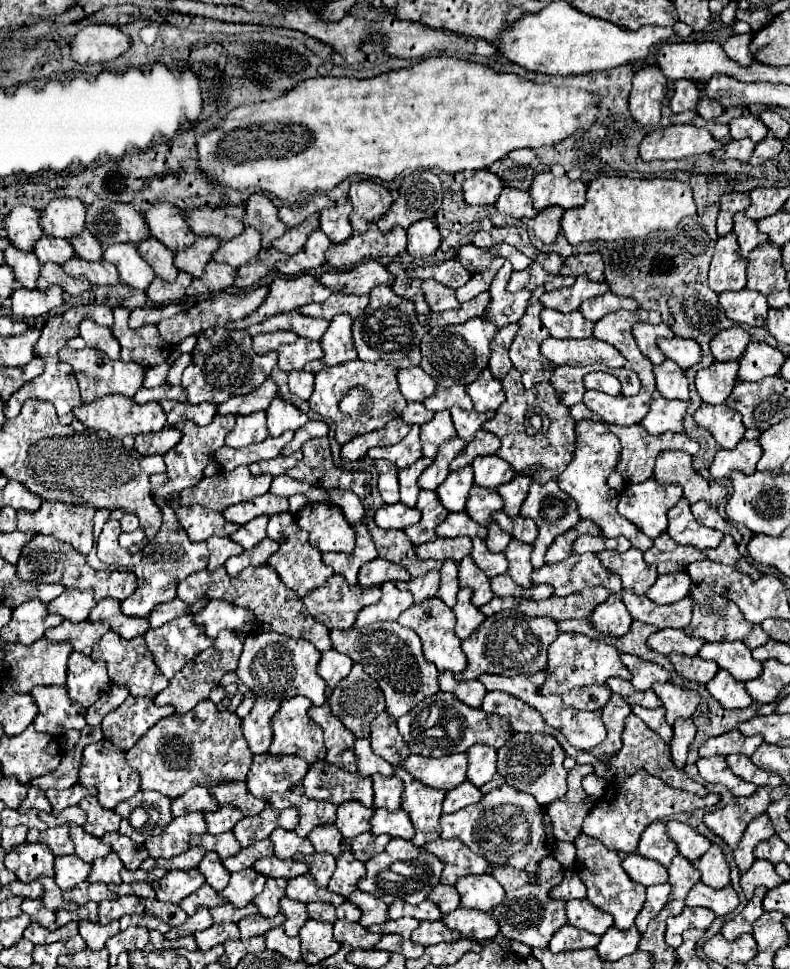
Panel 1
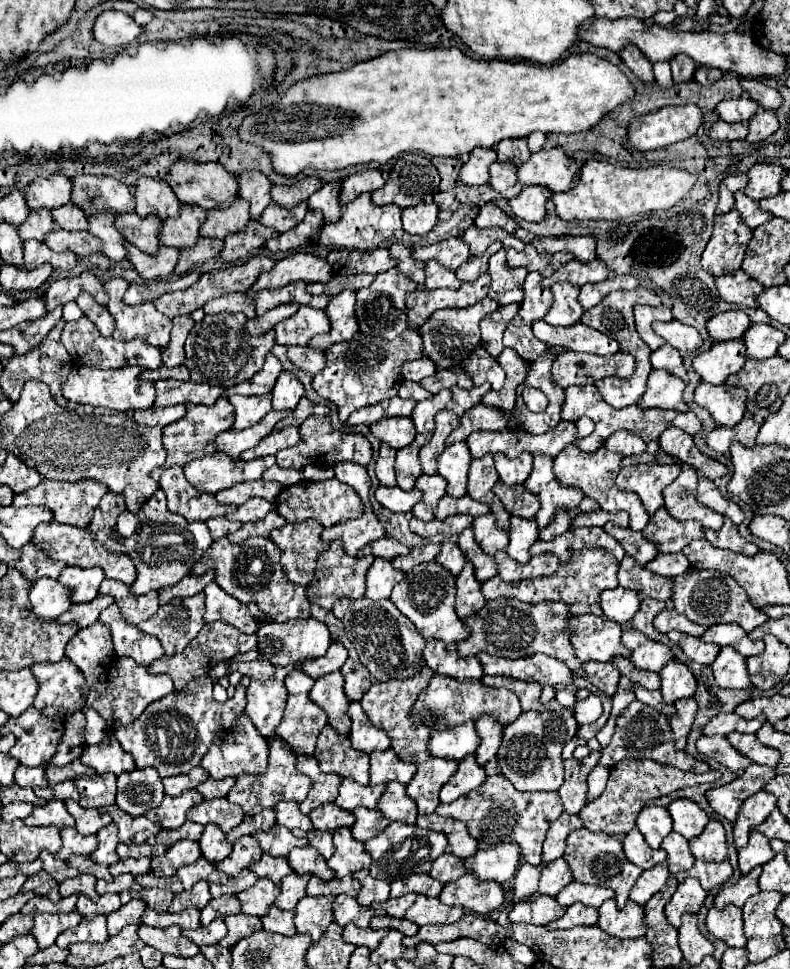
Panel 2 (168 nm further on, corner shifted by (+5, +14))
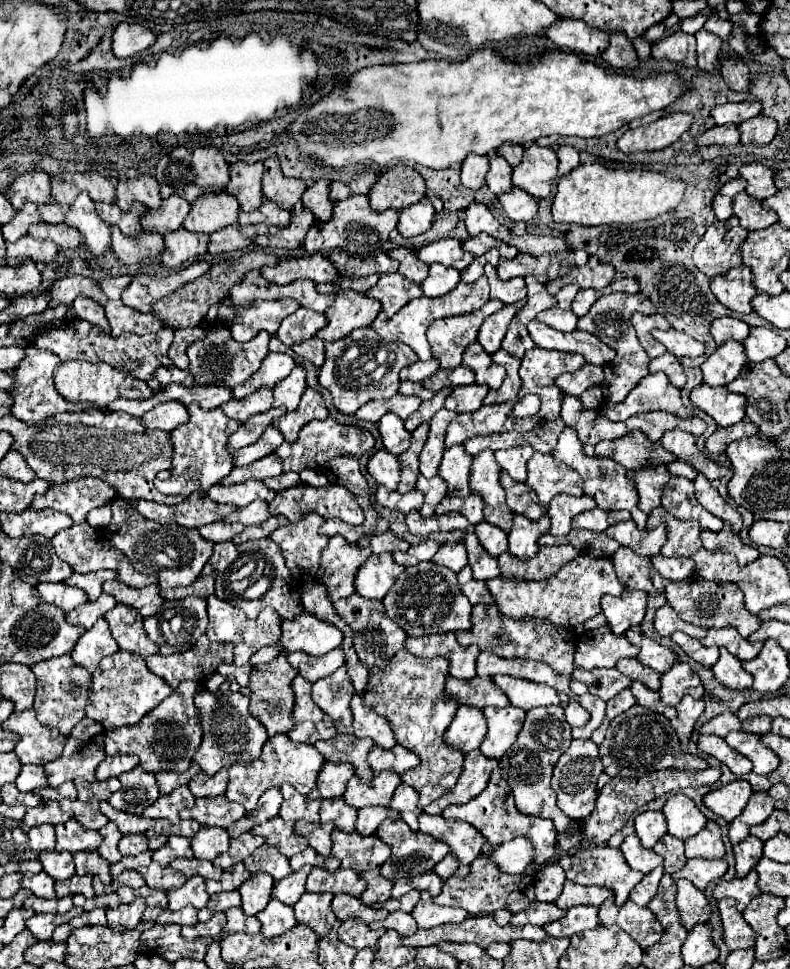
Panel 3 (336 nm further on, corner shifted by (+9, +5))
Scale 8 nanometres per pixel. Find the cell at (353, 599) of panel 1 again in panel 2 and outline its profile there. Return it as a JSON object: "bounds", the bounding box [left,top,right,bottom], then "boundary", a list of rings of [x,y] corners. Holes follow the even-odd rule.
{"bounds":[305,544,373,612],"boundary":[[[331,544],[317,558],[317,568],[315,568],[313,580],[305,588],[309,602],[317,604],[317,606],[321,606],[321,608],[325,608],[329,612],[337,600],[343,600],[343,598],[359,600],[359,598],[363,598],[363,592],[365,592],[365,574],[367,574],[367,570],[369,570],[371,564],[373,564],[373,556],[349,558],[343,552],[343,548],[339,548],[339,544]]]}

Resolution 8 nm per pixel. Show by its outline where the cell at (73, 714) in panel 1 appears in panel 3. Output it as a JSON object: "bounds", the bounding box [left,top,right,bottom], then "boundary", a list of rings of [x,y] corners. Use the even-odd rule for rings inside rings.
{"bounds":[31,655,91,737],"boundary":[[[63,655],[57,659],[47,659],[31,665],[31,671],[37,677],[37,695],[35,695],[35,713],[37,719],[47,725],[63,731],[67,737],[71,735],[71,729],[81,721],[85,715],[85,707],[89,701],[89,685],[91,685],[91,673],[77,665],[71,655]]]}

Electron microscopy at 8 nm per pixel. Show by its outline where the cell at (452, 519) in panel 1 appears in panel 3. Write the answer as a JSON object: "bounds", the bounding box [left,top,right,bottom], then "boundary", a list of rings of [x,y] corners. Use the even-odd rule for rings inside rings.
{"bounds":[435,493,485,525],"boundary":[[[471,493],[469,497],[445,497],[437,505],[435,515],[445,515],[449,511],[459,511],[473,525],[477,525],[479,521],[483,521],[483,507],[485,507],[485,501],[483,501],[483,497],[479,497],[479,493]]]}

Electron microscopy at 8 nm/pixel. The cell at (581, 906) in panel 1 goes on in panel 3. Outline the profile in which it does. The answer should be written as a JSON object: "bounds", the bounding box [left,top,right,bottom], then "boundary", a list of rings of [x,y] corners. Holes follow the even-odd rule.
{"bounds":[555,881,613,909],"boundary":[[[565,881],[561,895],[557,897],[555,905],[559,909],[571,909],[573,905],[595,905],[599,907],[607,897],[611,897],[613,893],[607,887],[585,887],[573,881]]]}

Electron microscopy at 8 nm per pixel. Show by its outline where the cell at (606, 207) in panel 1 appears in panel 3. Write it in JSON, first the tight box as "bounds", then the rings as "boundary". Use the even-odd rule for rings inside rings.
{"bounds":[553,163,685,225],"boundary":[[[583,163],[571,173],[559,177],[557,195],[553,199],[553,219],[557,223],[577,223],[577,225],[611,225],[611,223],[637,223],[655,219],[671,209],[675,209],[685,191],[685,181],[675,181],[659,171],[645,169],[611,169],[601,163]]]}

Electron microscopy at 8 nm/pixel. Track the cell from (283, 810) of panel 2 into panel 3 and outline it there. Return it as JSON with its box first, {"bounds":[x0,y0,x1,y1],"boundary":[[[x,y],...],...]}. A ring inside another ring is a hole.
{"bounds":[281,783,321,823],"boundary":[[[285,783],[281,787],[281,793],[283,793],[283,805],[281,805],[281,817],[287,817],[291,821],[299,821],[299,819],[305,819],[305,821],[313,821],[313,823],[319,823],[319,807],[321,807],[321,801],[309,801],[305,795],[297,793],[293,785]]]}

